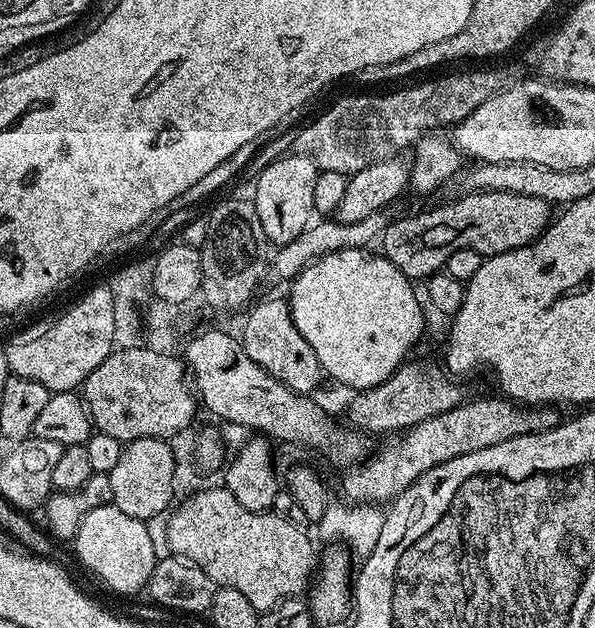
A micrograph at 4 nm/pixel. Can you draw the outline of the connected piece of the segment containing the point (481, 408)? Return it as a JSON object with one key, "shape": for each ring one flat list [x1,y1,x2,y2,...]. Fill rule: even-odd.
{"shape":[[506,398,499,400,474,400,468,399,466,402,449,410,445,414,437,414,428,420,422,420,420,424,414,424,406,429,402,434,391,434,379,449,372,451,367,459,356,463,343,476,342,499,347,502,369,503,376,505,386,505,392,500,396,500,400,494,409,486,417,482,433,466,441,462,449,462,449,458,461,458,461,454,473,454,473,450,485,450,485,446,497,446,497,442,505,442,509,438,527,436,531,432,543,432,546,428,556,428,561,423,561,416,558,416,556,409,551,406,524,406,516,401]]}

